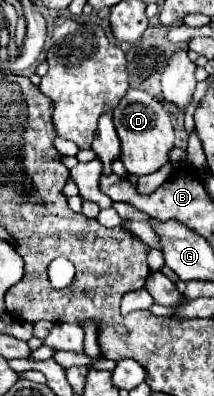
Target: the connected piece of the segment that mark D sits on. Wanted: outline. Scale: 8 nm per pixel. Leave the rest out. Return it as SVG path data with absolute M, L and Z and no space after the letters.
M128 89L126 97L114 109L114 127L122 143L122 163L130 175L148 175L158 171L170 161L170 149L174 149L174 127L162 107L162 103L138 89Z

